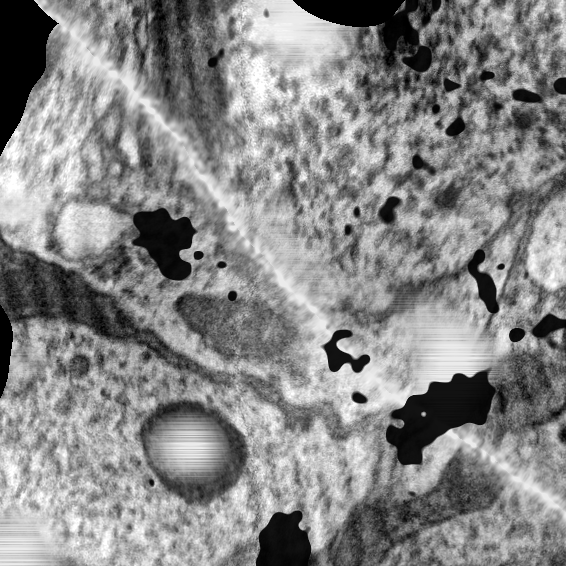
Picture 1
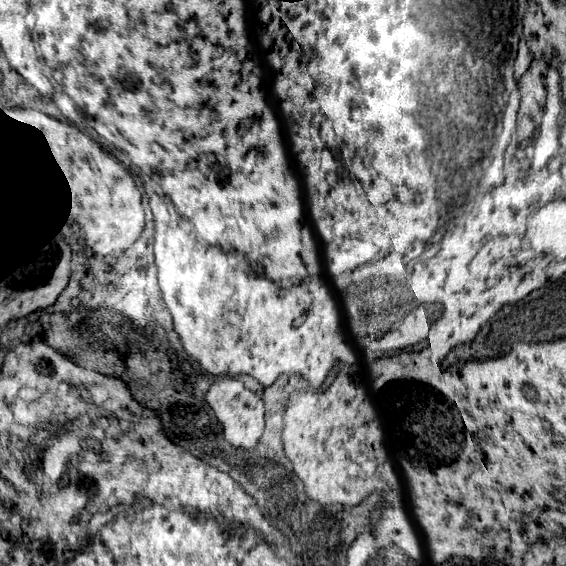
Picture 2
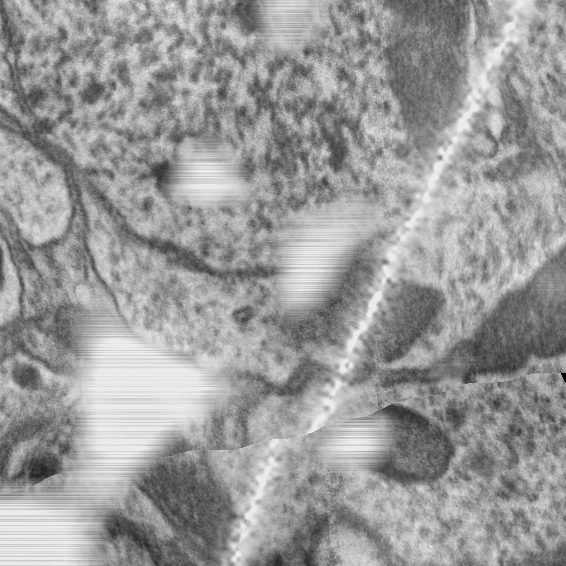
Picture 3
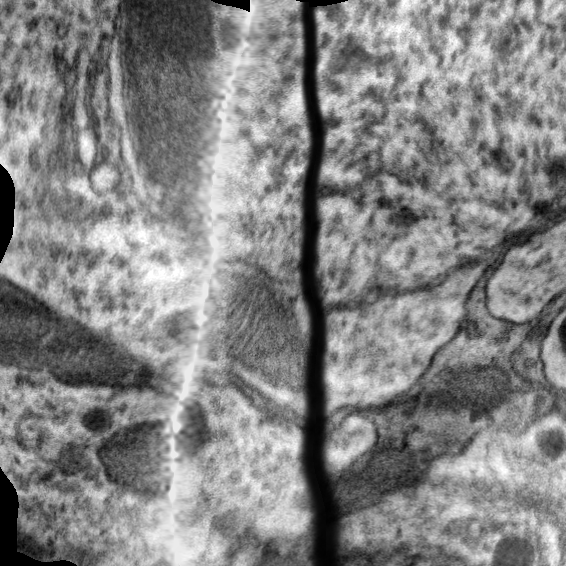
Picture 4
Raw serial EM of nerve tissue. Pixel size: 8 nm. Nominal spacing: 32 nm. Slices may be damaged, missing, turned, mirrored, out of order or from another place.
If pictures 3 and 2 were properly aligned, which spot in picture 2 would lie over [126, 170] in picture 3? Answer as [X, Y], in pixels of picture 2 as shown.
[186, 168]

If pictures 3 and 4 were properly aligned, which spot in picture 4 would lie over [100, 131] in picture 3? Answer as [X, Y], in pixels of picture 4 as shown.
[483, 206]

